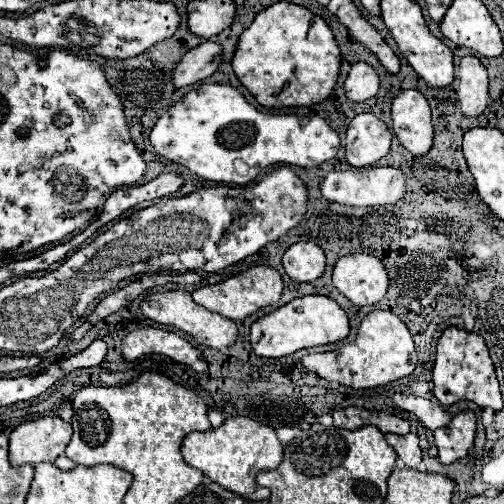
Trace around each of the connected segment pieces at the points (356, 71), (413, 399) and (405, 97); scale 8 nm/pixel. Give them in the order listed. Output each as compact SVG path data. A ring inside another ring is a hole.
M354 63L344 81L344 95L354 103L362 103L376 95L378 85L378 75L368 63Z
M394 393L392 401L394 401L394 405L398 409L414 413L430 431L434 431L434 429L444 427L444 425L450 423L450 417L442 409L442 405L440 403L434 405L434 401L430 401L430 399L416 397L416 395L404 395L404 393Z
M416 89L402 91L392 101L392 131L412 155L426 155L432 147L430 107Z

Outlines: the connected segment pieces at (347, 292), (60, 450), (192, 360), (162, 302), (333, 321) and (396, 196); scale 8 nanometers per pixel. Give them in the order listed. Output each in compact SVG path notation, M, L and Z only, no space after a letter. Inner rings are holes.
M350 253L336 261L332 283L354 305L374 305L386 295L388 275L378 257Z
M38 417L38 419L26 421L10 433L10 463L12 463L12 467L18 467L24 463L36 465L42 461L50 461L64 471L74 469L76 463L72 459L68 459L64 453L70 439L72 439L72 425L62 421L60 417Z
M142 327L142 329L130 331L124 337L122 357L126 361L134 361L134 359L138 359L142 355L150 355L150 353L166 355L166 357L174 359L176 363L184 363L198 373L208 371L208 361L204 359L200 349L190 345L184 337L180 337L174 331L160 329L160 327Z
M170 289L170 291L150 293L140 303L140 309L142 309L144 317L148 317L148 319L152 319L156 323L172 325L172 327L192 335L196 339L196 343L212 347L212 349L230 347L236 341L236 335L238 335L238 329L236 329L234 321L230 321L230 319L226 319L222 315L216 315L216 313L204 309L202 305L196 305L196 301L192 301L192 295L188 291L184 291L184 289Z
M304 295L256 319L250 327L250 343L258 357L284 357L298 349L336 343L344 339L348 331L348 315L334 299L326 295Z
M364 167L364 169L348 169L348 171L330 171L320 183L320 193L328 201L350 205L350 207L388 205L402 199L404 173L396 167Z

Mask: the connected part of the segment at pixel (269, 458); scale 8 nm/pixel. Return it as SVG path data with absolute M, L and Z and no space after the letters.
M230 417L218 429L186 435L182 441L182 457L188 465L200 469L210 481L238 493L244 499L262 501L270 497L270 489L260 487L256 483L256 475L258 471L276 469L280 465L282 443L272 427L250 417Z

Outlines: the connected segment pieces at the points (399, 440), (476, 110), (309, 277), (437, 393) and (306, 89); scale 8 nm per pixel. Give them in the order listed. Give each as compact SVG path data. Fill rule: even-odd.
M388 433L386 441L394 447L398 459L402 465L418 469L420 461L422 461L422 449L418 445L418 435L416 433L408 433L408 435L394 435Z
M476 55L460 59L458 101L466 117L478 117L488 105L488 75Z
M312 241L294 243L282 257L284 271L294 281L314 281L324 273L324 251Z
M448 327L440 335L436 345L432 383L434 383L432 393L442 405L454 405L460 399L468 399L480 405L482 409L484 407L490 407L494 411L502 409L502 395L500 395L498 379L494 373L494 365L492 365L488 347L478 333L470 333L458 327Z
M278 1L260 11L252 25L242 31L232 69L260 105L306 107L328 99L340 71L340 49L322 17L296 3Z

